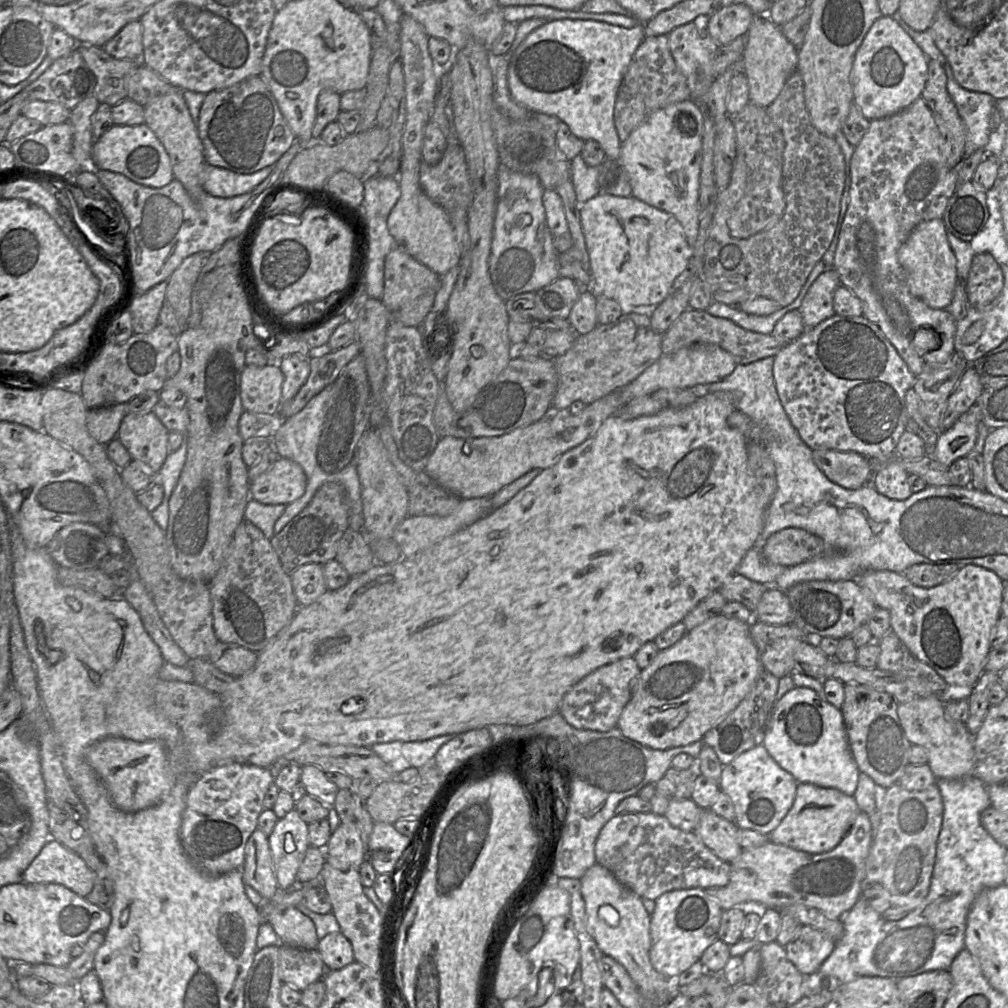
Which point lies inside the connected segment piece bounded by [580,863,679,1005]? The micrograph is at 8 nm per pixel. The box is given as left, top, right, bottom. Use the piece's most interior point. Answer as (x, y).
(616, 917)

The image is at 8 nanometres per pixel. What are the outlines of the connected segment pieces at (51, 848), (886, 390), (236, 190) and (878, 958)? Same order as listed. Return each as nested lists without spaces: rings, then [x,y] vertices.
[[[49,840],[23,873],[27,884],[58,884],[83,898],[92,891],[94,879],[84,860],[56,840]]]
[[[835,313],[816,326],[807,328],[774,356],[773,376],[787,416],[801,440],[812,451],[855,452],[882,464],[897,456],[897,444],[907,430],[905,396],[913,387],[916,376],[881,329],[864,315],[842,316]]]
[[[205,161],[201,170],[201,185],[211,196],[231,198],[253,190],[273,169],[274,165],[271,165],[252,174],[238,174]]]
[[[975,775],[967,776],[961,779],[937,779],[937,787],[943,800],[943,823],[939,834],[937,848],[936,848],[936,860],[930,885],[930,890],[924,901],[914,910],[910,911],[903,919],[897,921],[888,921],[882,917],[882,914],[878,913],[871,907],[868,901],[864,897],[860,897],[853,908],[847,912],[844,917],[841,917],[841,921],[844,926],[844,932],[842,937],[836,942],[836,946],[828,958],[821,964],[818,969],[818,973],[825,978],[832,979],[835,983],[847,983],[853,981],[862,976],[880,976],[886,978],[900,979],[903,977],[915,976],[924,972],[934,970],[949,970],[950,966],[957,956],[957,954],[965,948],[965,931],[967,924],[967,916],[970,908],[978,896],[978,894],[985,888],[993,888],[1002,885],[1005,882],[1006,877],[1006,865],[1005,865],[1005,854],[1007,849],[997,843],[991,835],[984,829],[981,824],[980,815],[981,813],[991,806],[991,801],[986,791],[986,785],[976,778]]]

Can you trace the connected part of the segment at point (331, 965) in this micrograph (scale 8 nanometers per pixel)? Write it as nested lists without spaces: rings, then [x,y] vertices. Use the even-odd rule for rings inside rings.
[[[342,932],[327,934],[316,949],[327,970],[339,970],[355,961],[352,944]]]

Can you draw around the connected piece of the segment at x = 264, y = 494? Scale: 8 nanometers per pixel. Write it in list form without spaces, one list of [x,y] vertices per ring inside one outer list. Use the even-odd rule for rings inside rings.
[[[280,457],[264,473],[250,481],[250,499],[262,504],[288,505],[306,490],[307,477],[295,461]]]

